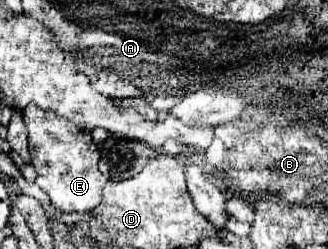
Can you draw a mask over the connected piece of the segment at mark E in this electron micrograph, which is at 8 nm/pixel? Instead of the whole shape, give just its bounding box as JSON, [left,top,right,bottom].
[24,105,108,213]

